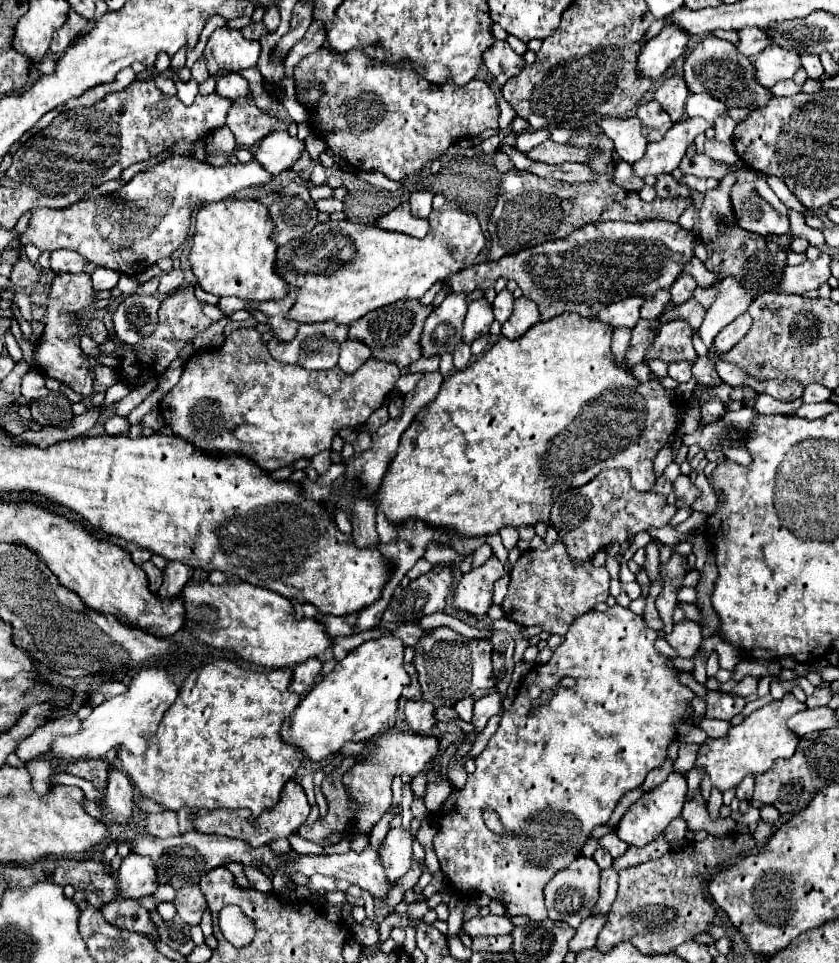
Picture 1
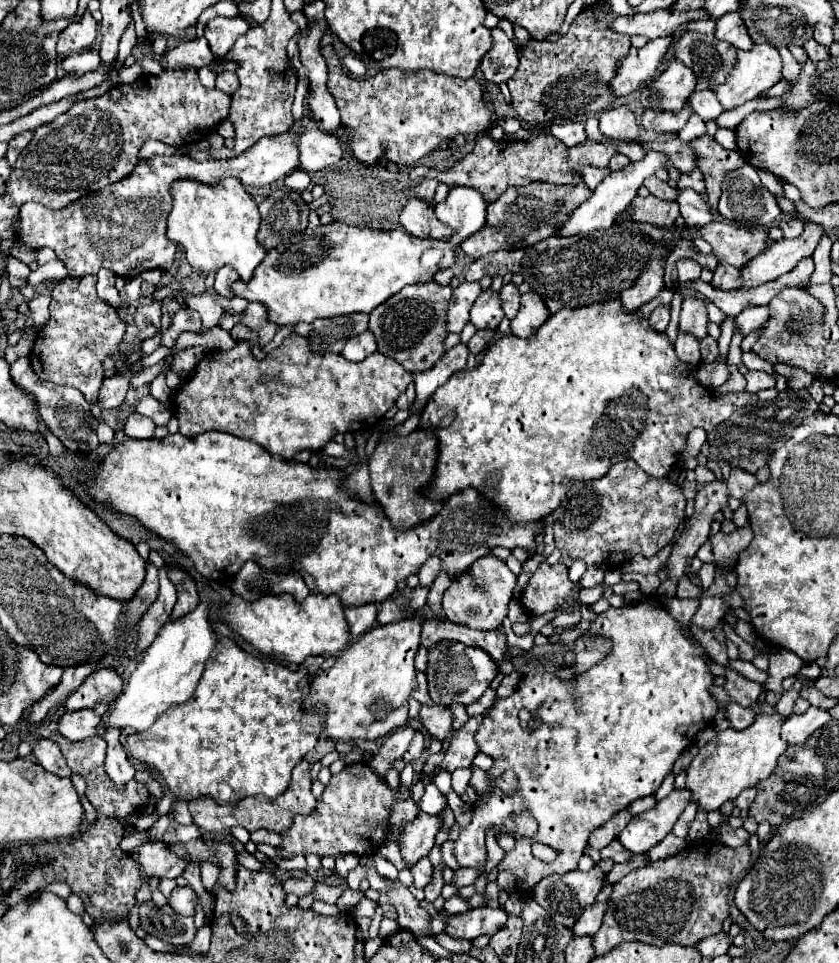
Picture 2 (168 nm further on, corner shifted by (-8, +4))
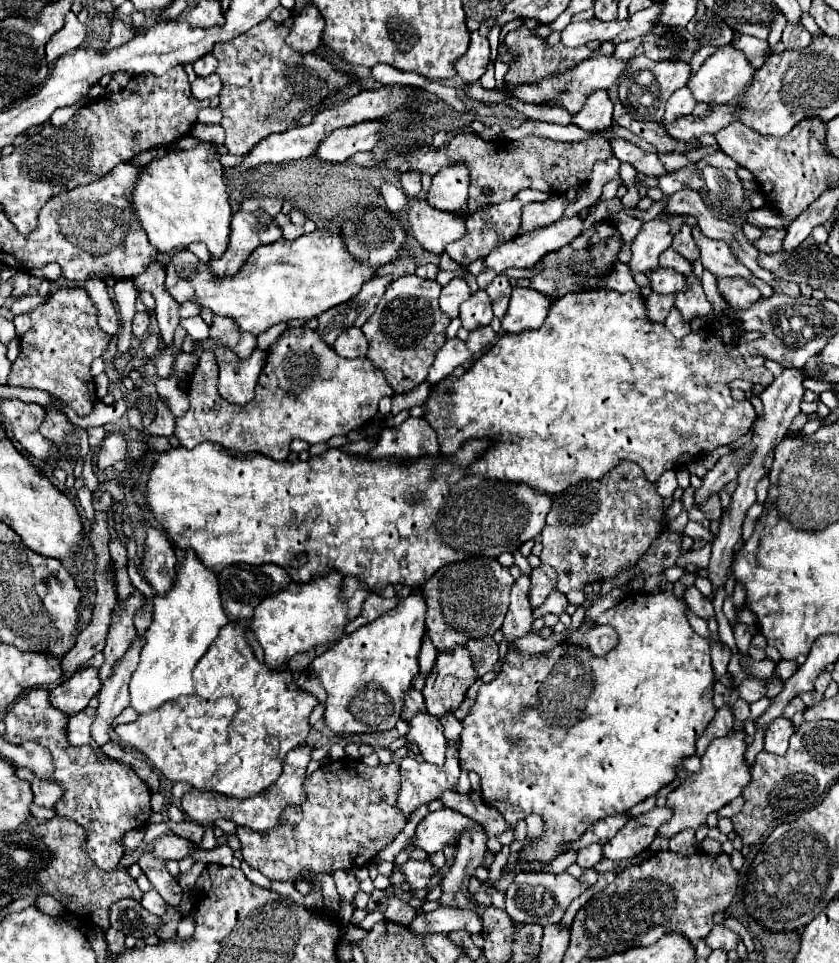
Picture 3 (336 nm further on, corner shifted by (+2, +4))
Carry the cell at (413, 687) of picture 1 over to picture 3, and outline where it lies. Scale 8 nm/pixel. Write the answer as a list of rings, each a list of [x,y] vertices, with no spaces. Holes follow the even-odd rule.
[[[409,690],[409,694],[405,696],[405,708],[401,712],[401,718],[403,720],[411,720],[417,712],[425,712],[425,700],[423,700],[423,694],[419,690]]]

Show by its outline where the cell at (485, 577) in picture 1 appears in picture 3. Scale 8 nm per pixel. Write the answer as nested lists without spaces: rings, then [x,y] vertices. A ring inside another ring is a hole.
[[[467,558],[447,564],[423,584],[427,602],[427,636],[437,652],[465,646],[469,638],[493,636],[507,614],[509,592],[513,586],[509,568],[501,566],[497,558]]]

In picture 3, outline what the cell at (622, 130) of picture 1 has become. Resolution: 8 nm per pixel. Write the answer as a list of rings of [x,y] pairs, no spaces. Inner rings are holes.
[[[593,90],[581,110],[571,118],[571,124],[577,124],[583,130],[607,130],[613,126],[613,104],[603,90]]]

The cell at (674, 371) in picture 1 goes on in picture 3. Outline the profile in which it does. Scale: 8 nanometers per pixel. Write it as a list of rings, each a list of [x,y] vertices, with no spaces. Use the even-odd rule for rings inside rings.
[[[675,308],[669,312],[669,316],[667,316],[665,324],[667,324],[667,328],[671,330],[671,334],[673,334],[675,338],[683,338],[683,336],[687,336],[687,334],[691,332],[689,322],[683,322],[683,318],[681,318],[679,310],[675,310]]]

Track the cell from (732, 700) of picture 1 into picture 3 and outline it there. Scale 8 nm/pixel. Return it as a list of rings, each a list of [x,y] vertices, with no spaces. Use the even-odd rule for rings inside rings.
[[[745,678],[745,682],[739,686],[739,696],[743,700],[747,700],[749,704],[751,702],[757,702],[765,696],[767,692],[767,682],[765,680],[753,680],[753,678]]]

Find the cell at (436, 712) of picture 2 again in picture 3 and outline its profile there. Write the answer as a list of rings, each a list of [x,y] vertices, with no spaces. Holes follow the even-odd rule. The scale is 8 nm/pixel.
[[[421,712],[409,722],[409,732],[407,738],[415,744],[419,744],[421,756],[425,762],[441,766],[445,762],[445,752],[447,752],[447,742],[443,738],[443,726],[439,718]]]

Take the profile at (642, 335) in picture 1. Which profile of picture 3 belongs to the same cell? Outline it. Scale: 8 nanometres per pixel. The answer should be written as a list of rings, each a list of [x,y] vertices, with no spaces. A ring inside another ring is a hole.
[[[651,292],[651,296],[647,298],[647,312],[649,312],[649,320],[653,322],[663,322],[669,314],[669,310],[675,304],[675,296],[671,294],[657,294]]]

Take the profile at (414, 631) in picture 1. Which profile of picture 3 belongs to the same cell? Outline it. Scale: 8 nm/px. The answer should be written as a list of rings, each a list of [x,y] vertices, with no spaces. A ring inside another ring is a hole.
[[[491,636],[485,640],[469,640],[467,648],[471,652],[471,660],[473,660],[473,666],[479,678],[491,672],[499,660],[499,646],[493,642]]]

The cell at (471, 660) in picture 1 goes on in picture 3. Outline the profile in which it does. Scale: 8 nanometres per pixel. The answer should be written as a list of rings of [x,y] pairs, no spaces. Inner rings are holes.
[[[467,648],[439,652],[423,688],[427,712],[435,718],[455,712],[457,706],[463,702],[467,688],[475,680],[477,676]]]

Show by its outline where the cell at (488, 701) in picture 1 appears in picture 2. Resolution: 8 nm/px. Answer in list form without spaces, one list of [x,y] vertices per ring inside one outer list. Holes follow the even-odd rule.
[[[489,710],[485,714],[481,714],[481,716],[469,718],[469,722],[451,740],[451,744],[447,748],[447,754],[445,754],[445,760],[441,762],[439,768],[445,768],[445,770],[453,772],[453,770],[457,770],[461,766],[471,766],[473,764],[473,758],[479,752],[479,748],[475,744],[475,732],[479,730],[479,726],[481,726],[481,722],[485,720],[487,714],[489,714]]]

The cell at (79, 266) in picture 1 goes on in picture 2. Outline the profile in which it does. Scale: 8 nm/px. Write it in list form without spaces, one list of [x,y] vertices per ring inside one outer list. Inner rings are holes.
[[[55,258],[55,260],[39,266],[33,274],[29,274],[27,282],[35,286],[43,280],[63,280],[63,278],[67,278],[67,274],[69,274],[69,270],[65,270],[65,264],[59,258]]]

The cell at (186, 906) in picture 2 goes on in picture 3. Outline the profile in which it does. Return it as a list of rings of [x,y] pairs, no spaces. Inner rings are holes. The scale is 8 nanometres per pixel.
[[[149,890],[147,894],[143,894],[141,906],[143,906],[147,912],[155,914],[155,916],[163,916],[165,910],[167,910],[167,902],[159,896],[157,890]]]

